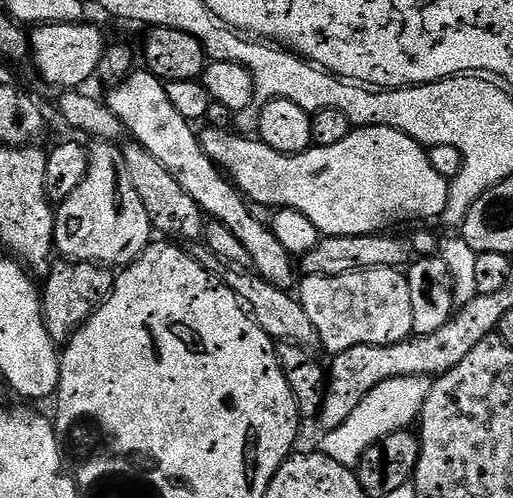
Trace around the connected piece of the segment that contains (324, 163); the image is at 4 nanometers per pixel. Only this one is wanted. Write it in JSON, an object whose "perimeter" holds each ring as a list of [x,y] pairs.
{"perimeter":[[[362,126],[353,129],[346,140],[330,144],[330,148],[312,146],[301,154],[274,152],[274,148],[265,142],[231,129],[204,128],[199,135],[206,156],[216,162],[249,203],[257,207],[297,210],[314,224],[321,235],[329,238],[388,232],[396,228],[392,226],[400,226],[403,222],[416,222],[419,218],[439,219],[446,212],[450,197],[449,179],[438,176],[425,147],[389,126]]]}

